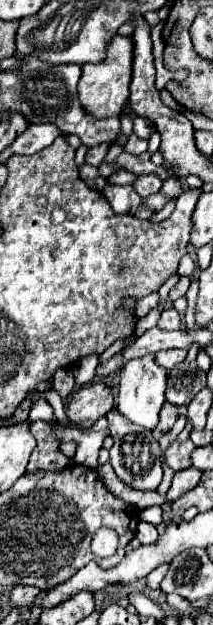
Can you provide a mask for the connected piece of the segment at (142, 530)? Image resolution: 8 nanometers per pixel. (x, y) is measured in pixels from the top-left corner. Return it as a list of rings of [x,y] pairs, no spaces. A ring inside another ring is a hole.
[[[138,522],[136,538],[138,538],[142,544],[152,544],[152,542],[156,542],[156,540],[158,540],[158,530],[156,530],[156,526],[152,526],[152,524]]]

